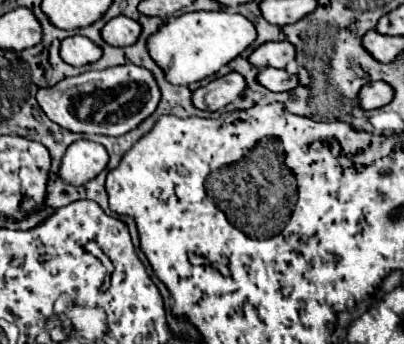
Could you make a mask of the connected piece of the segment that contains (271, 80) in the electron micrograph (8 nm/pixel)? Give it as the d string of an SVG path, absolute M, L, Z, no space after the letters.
M274 68L260 70L256 76L256 82L270 92L288 92L298 86L296 76L290 76L286 70L274 70Z

